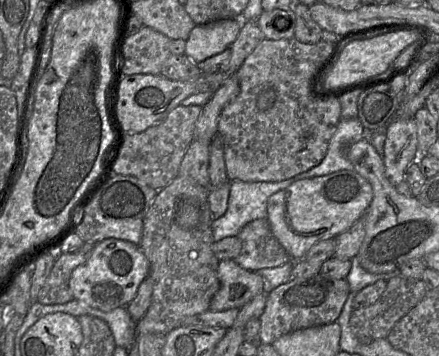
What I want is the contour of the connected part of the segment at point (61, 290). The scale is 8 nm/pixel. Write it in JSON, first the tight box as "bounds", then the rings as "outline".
{"bounds":[37,242,95,305],"outline":[[[84,242],[75,251],[58,253],[44,286],[40,290],[37,302],[45,305],[64,304],[74,299],[69,288],[69,280],[72,271],[86,262],[95,244]]]}

